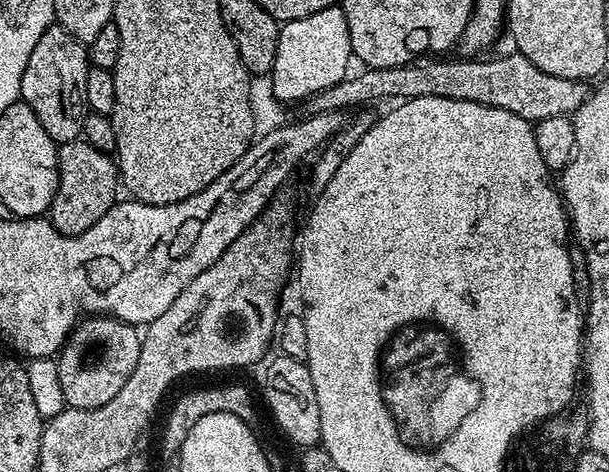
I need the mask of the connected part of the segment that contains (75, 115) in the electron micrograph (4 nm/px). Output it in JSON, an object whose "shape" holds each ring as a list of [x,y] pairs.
{"shape":[[[52,26],[41,34],[41,42],[33,46],[33,54],[29,54],[29,62],[25,66],[25,74],[21,74],[22,103],[37,114],[37,122],[45,126],[45,134],[53,138],[56,145],[70,140],[80,139],[83,135],[83,120],[88,114],[85,98],[85,74],[89,67],[87,49],[84,44],[69,30]]]}

